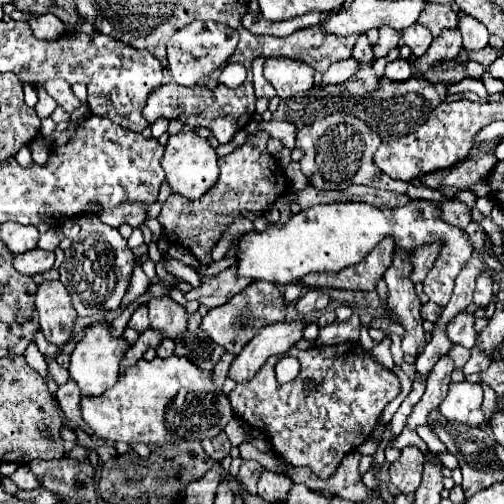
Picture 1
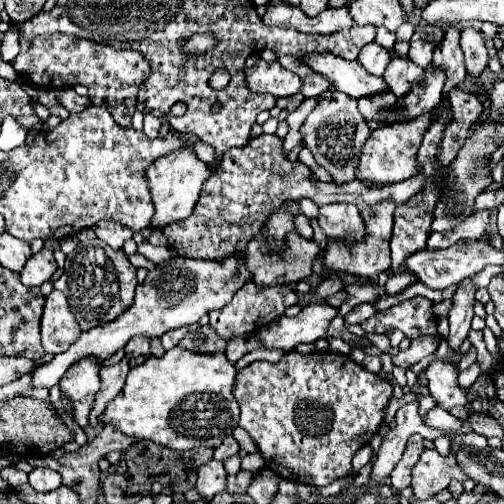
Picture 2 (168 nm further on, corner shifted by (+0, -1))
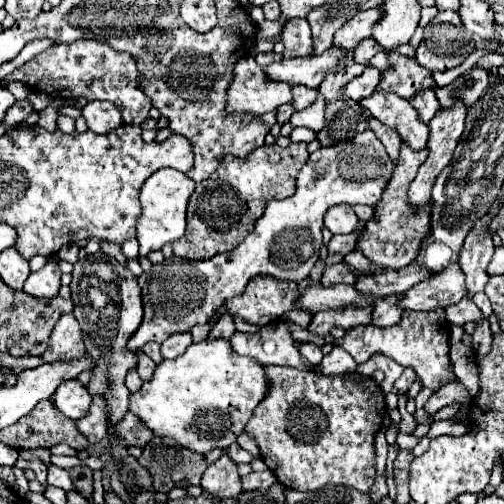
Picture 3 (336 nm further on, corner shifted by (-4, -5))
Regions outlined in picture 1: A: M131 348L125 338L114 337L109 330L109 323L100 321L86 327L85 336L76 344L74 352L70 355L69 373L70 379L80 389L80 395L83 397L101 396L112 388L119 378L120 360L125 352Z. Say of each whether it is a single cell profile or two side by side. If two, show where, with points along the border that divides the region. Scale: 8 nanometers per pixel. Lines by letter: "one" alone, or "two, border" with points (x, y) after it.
A: one

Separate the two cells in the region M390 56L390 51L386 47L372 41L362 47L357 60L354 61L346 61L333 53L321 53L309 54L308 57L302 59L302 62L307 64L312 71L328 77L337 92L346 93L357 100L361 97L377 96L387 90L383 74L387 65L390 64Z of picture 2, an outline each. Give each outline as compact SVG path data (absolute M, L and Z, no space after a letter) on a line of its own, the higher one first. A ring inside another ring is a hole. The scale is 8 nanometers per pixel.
M372 41L362 47L357 61L362 64L365 72L371 73L373 76L383 77L384 70L390 64L390 56L390 51L386 47Z
M333 53L309 54L302 62L321 76L328 77L337 92L353 99L377 96L387 90L383 77L367 73L357 60L346 61Z

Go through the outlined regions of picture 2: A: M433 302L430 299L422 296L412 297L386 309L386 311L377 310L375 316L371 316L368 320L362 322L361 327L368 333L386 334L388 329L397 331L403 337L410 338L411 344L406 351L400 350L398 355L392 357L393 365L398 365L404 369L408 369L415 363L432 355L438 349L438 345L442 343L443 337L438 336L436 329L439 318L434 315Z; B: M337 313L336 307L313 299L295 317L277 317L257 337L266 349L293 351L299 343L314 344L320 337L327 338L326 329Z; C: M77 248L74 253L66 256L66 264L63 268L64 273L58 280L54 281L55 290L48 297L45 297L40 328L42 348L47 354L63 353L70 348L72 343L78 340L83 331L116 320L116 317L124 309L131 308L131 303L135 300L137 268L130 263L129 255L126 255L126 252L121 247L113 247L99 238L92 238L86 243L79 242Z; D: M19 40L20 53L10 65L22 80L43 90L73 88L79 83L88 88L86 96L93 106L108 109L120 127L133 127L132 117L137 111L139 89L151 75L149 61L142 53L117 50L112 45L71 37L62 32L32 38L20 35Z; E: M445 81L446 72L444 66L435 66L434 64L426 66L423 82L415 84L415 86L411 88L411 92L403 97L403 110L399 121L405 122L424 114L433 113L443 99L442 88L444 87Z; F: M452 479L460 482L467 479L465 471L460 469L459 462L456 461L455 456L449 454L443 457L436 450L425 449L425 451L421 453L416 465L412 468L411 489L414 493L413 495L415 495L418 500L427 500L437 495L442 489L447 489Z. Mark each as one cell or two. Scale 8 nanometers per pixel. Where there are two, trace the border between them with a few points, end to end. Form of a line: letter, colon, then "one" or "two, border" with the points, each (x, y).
A: two, border (438, 336), (422, 335), (412, 340)
B: one
C: two, border (55, 290), (59, 290), (65, 296), (69, 309), (82, 331)
D: one
E: one
F: one

